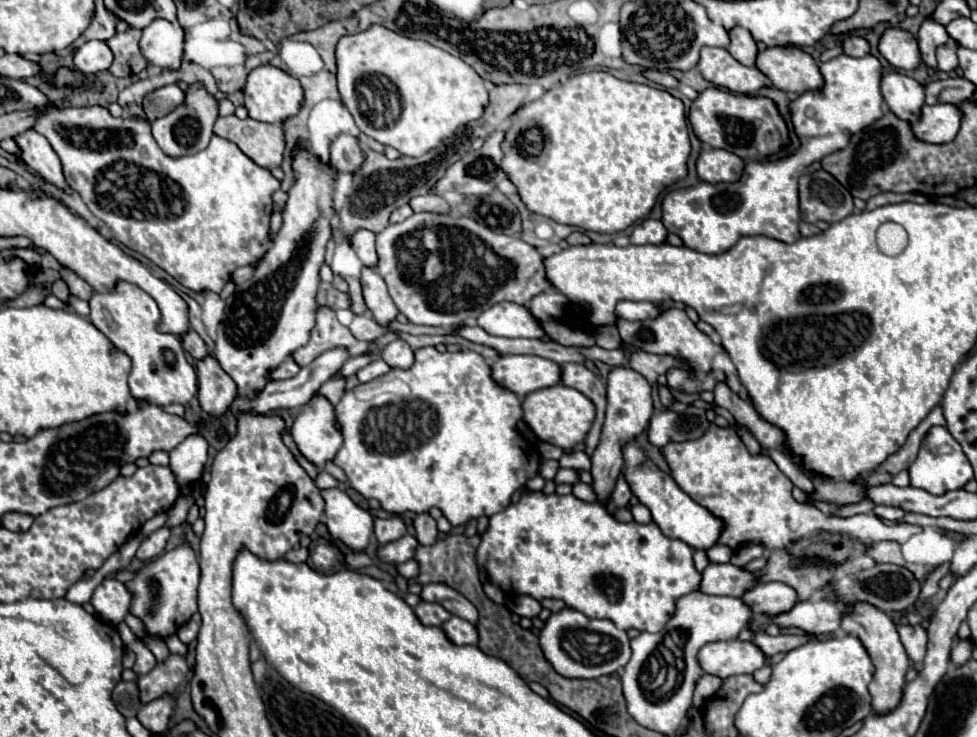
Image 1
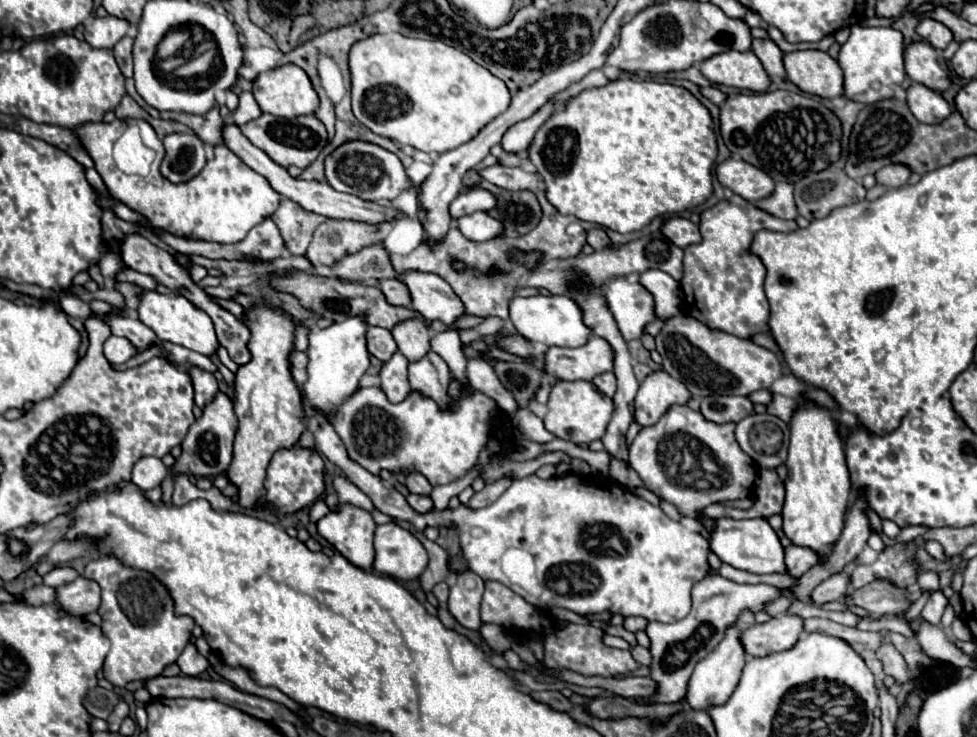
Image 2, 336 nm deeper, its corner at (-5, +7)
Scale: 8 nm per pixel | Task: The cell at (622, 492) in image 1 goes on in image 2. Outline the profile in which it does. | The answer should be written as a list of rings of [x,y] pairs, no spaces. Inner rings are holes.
[[[671,406],[655,426],[647,426],[637,434],[637,438],[629,446],[629,466],[639,474],[645,488],[655,492],[663,502],[673,504],[681,516],[695,518],[707,532],[713,532],[715,520],[701,516],[703,508],[709,504],[721,504],[725,500],[747,498],[753,492],[753,484],[757,478],[757,464],[741,450],[741,446],[737,448],[733,432],[733,422],[715,424],[705,420],[705,416],[701,416],[699,412],[693,412],[689,406]]]

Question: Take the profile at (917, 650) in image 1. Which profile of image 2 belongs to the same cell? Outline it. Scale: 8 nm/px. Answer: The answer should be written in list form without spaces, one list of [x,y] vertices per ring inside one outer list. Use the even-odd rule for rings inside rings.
[[[939,588],[939,590],[931,592],[931,596],[927,598],[927,602],[925,602],[923,610],[921,610],[921,618],[927,620],[929,624],[939,626],[939,624],[941,624],[941,616],[943,616],[945,606],[947,606],[947,598],[945,598],[945,594],[943,594],[941,588]]]

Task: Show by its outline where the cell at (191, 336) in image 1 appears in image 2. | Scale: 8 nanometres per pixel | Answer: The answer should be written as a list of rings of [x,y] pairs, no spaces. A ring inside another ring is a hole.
[[[189,372],[195,388],[195,404],[205,408],[217,394],[217,380],[209,372]]]

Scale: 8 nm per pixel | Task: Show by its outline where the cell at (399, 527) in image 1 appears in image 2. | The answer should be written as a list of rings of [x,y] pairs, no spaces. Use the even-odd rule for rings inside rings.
[[[409,494],[407,496],[411,508],[415,508],[417,512],[429,512],[433,508],[433,500],[431,496],[419,496],[419,494]]]

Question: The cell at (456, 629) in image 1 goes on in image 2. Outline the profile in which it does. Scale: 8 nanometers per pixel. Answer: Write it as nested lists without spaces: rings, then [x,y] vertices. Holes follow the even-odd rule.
[[[465,570],[457,574],[457,582],[451,586],[449,594],[449,612],[455,616],[455,620],[469,628],[479,630],[481,618],[479,618],[479,606],[483,598],[485,584],[475,572]]]

